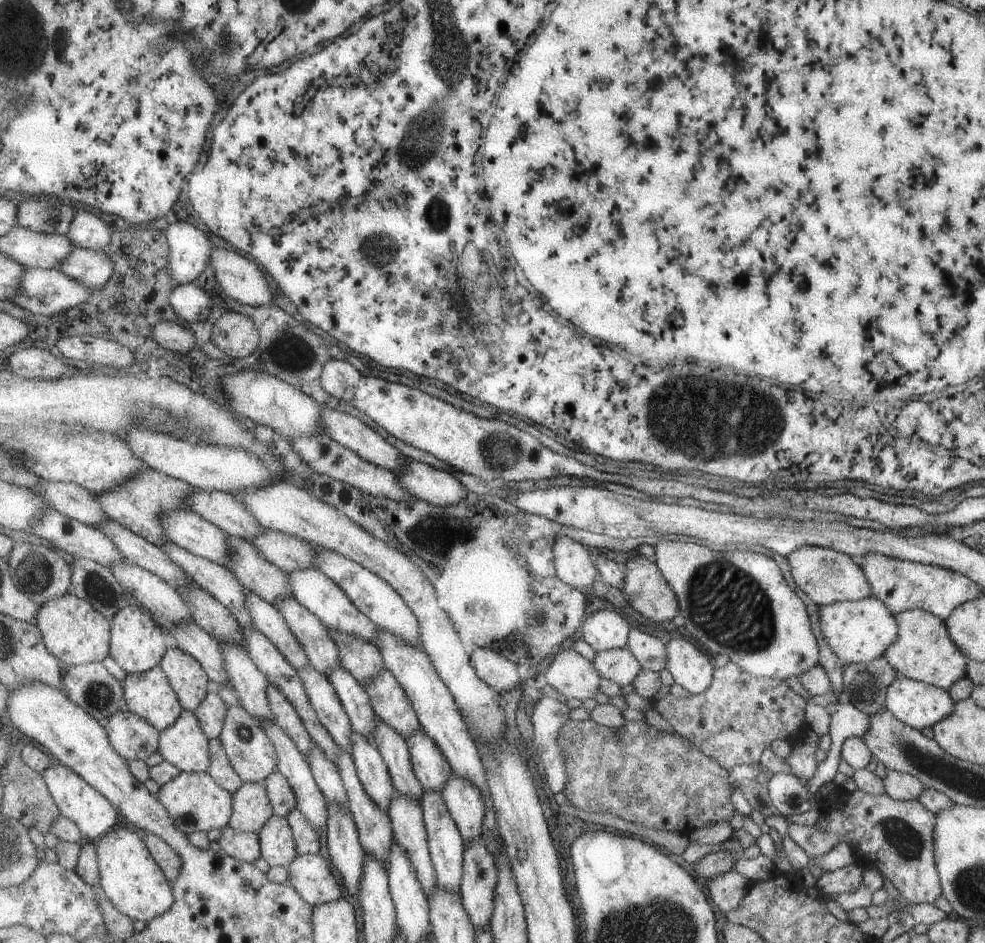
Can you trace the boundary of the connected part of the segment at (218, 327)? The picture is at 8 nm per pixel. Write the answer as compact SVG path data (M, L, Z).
M229 311L214 324L212 341L231 358L245 358L259 346L259 332L251 318Z

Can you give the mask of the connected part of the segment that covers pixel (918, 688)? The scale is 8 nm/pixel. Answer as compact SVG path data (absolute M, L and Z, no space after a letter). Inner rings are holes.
M908 678L895 679L886 688L885 709L911 728L929 728L953 712L946 690Z

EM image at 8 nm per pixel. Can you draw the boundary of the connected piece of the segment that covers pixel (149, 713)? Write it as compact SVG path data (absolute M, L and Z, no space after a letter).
M159 665L141 674L131 674L123 681L125 696L124 706L127 710L137 713L148 720L155 728L161 731L167 730L180 719L184 711L180 697L177 696L176 689L171 684L168 673Z

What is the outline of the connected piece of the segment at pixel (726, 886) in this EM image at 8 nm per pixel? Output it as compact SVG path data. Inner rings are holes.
M731 867L729 872L713 876L707 882L707 890L713 903L725 914L737 908L739 900L745 896L750 881Z

